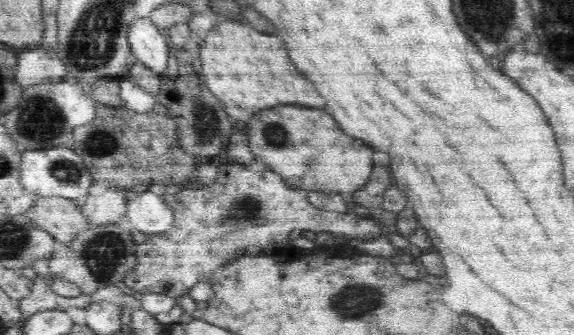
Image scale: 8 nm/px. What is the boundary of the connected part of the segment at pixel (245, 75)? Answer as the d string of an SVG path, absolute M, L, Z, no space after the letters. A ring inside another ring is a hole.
M223 20L210 30L202 46L196 53L202 64L202 80L223 102L225 113L238 127L242 128L259 110L277 104L301 104L311 108L325 106L325 100L315 86L299 74L289 60L287 48L279 36L265 36L241 22Z

